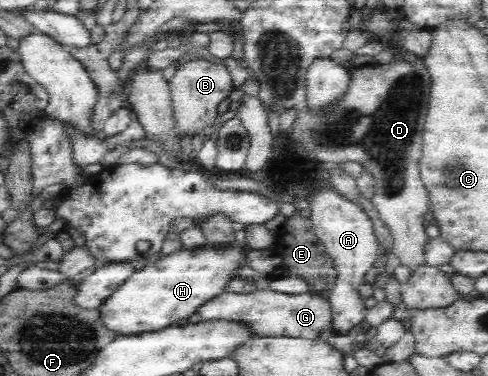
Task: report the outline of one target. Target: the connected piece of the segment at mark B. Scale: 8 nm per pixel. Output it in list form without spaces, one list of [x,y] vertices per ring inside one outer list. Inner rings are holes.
[[[203,58],[190,60],[177,66],[175,74],[168,80],[172,95],[173,119],[180,134],[195,138],[201,136],[205,128],[211,128],[218,116],[219,104],[234,90],[231,74],[225,65],[219,65]]]

